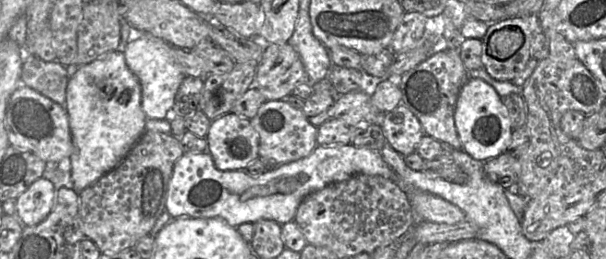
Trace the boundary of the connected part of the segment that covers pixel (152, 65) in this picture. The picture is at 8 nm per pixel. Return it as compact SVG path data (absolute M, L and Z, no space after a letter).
M144 34L129 41L124 48L126 65L140 83L141 107L148 119L169 118L175 95L185 77L173 60L172 47L152 34Z

